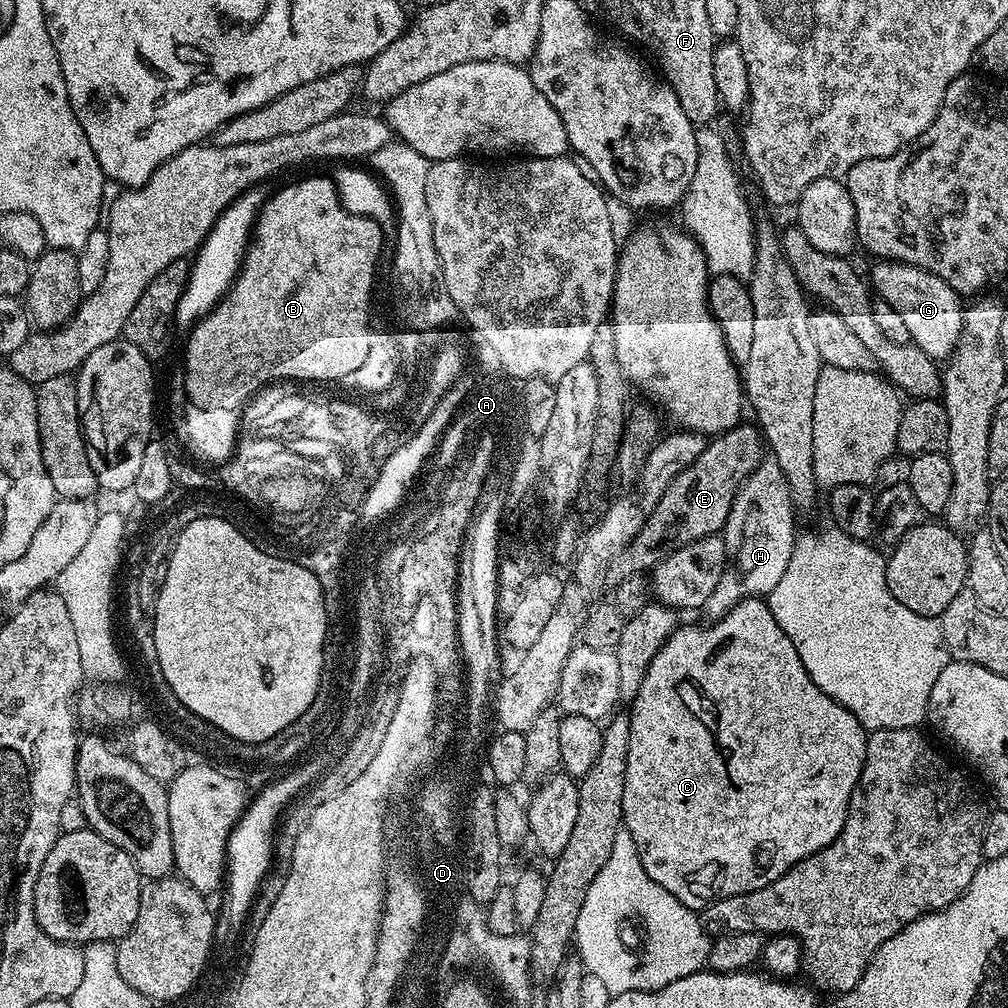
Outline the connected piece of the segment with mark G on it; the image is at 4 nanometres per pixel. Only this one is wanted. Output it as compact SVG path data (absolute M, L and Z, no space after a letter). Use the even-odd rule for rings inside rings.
M876 262L870 284L879 299L898 310L902 323L910 329L912 343L918 345L929 358L944 362L955 353L952 352L955 348L957 351L962 340L960 328L962 332L966 324L966 312L963 307L960 309L961 297L950 285L942 282L942 278L909 264Z

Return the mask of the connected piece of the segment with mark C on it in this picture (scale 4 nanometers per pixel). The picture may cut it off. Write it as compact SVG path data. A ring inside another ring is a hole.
M749 598L738 602L722 619L711 621L707 626L709 628L703 628L700 624L688 624L685 628L684 625L677 627L676 631L670 634L670 638L658 650L654 662L650 662L650 670L646 670L646 678L642 678L642 686L638 690L638 694L630 701L632 712L627 713L630 722L630 750L626 754L626 782L622 790L622 810L624 811L622 824L638 846L646 874L650 874L650 878L654 878L654 882L658 882L658 886L662 886L662 890L670 890L670 894L674 894L674 898L678 898L687 908L693 910L703 909L715 901L725 900L731 896L741 896L747 892L762 890L766 886L770 886L770 882L774 882L779 876L786 874L786 870L790 870L798 862L802 862L818 850L830 846L830 842L834 842L838 838L838 834L846 822L850 798L854 794L856 783L862 774L869 738L869 733L858 722L858 718L854 718L854 714L850 710L846 710L846 706L842 706L837 700L827 696L816 685L814 678L810 678L806 666L802 666L802 658L798 658L798 650L794 650L794 642L790 642L786 630L782 630L782 626L778 626L774 614L768 609L767 599Z

